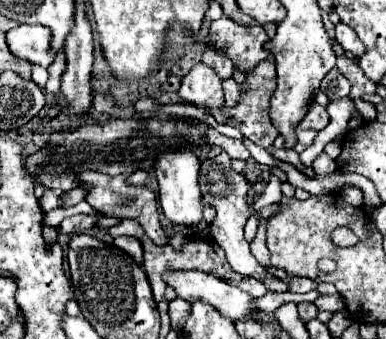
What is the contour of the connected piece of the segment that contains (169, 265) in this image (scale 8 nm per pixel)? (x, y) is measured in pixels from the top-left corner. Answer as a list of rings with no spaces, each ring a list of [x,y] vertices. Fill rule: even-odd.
[[[125,219],[121,225],[111,227],[109,233],[111,233],[113,237],[127,235],[127,237],[135,237],[135,239],[141,241],[143,251],[145,251],[145,273],[147,273],[147,278],[151,285],[156,303],[163,300],[167,287],[166,283],[163,283],[163,279],[161,279],[161,275],[163,275],[165,269],[175,269],[175,271],[177,271],[177,269],[197,269],[197,271],[203,271],[203,273],[211,273],[211,275],[215,275],[215,277],[219,277],[219,279],[223,279],[223,281],[235,283],[237,287],[241,287],[245,293],[249,293],[249,295],[253,295],[253,297],[263,297],[263,295],[267,293],[267,289],[263,287],[263,283],[259,283],[259,281],[255,281],[255,279],[247,279],[247,277],[237,277],[237,275],[233,275],[231,267],[227,267],[227,259],[225,259],[225,255],[223,255],[223,249],[221,249],[217,243],[209,241],[209,239],[193,237],[193,239],[189,239],[189,241],[183,245],[183,249],[173,249],[171,243],[167,243],[167,245],[155,245],[155,243],[151,243],[151,239],[147,239],[147,235],[145,235],[145,231],[141,229],[141,225],[139,225],[137,221],[133,221],[133,219]]]

